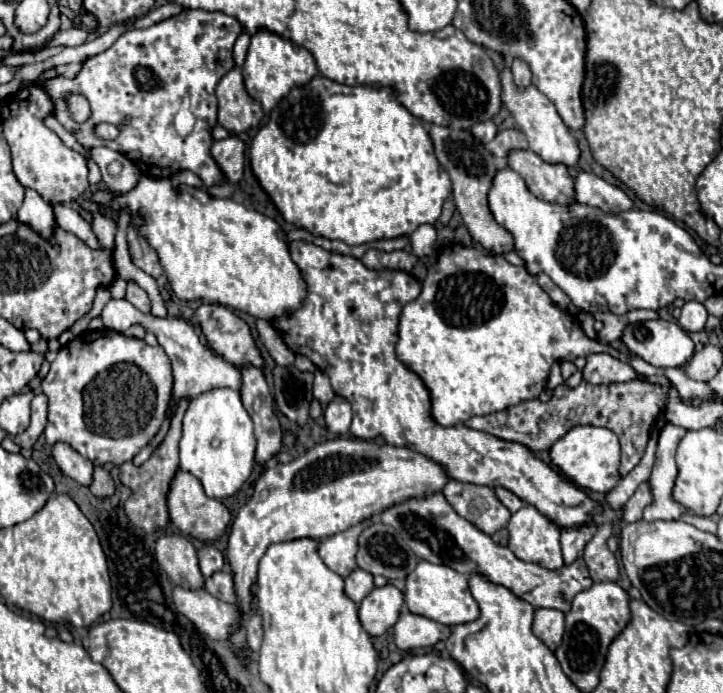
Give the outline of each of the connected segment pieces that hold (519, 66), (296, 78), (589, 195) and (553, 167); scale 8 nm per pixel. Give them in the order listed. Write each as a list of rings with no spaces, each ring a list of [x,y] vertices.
[[[514,59],[514,61],[512,61],[512,73],[514,73],[514,79],[516,79],[516,85],[518,85],[518,87],[530,85],[532,71],[530,71],[528,63],[524,63],[522,59]]]
[[[258,31],[252,37],[246,63],[242,67],[242,75],[244,75],[244,85],[246,85],[248,95],[256,99],[266,113],[270,113],[282,99],[290,95],[294,87],[308,85],[318,75],[318,69],[308,49],[298,47],[292,41],[282,39],[270,31]]]
[[[578,171],[574,175],[574,191],[576,191],[576,203],[584,203],[590,207],[598,207],[604,213],[620,213],[632,209],[630,197],[610,183],[606,183],[602,177],[586,171]]]
[[[512,149],[506,163],[516,171],[532,195],[554,203],[572,203],[572,177],[562,163],[546,163],[530,149]]]

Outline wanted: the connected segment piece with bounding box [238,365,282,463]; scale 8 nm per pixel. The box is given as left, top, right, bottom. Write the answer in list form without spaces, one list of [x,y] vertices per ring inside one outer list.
[[[246,365],[246,367],[240,367],[238,371],[242,375],[240,397],[254,421],[254,435],[258,441],[256,463],[266,463],[282,447],[282,429],[272,411],[272,395],[258,367]]]

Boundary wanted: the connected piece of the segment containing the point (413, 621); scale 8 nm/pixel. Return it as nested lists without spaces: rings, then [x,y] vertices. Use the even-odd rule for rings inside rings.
[[[410,611],[402,613],[396,625],[392,627],[392,639],[398,649],[416,649],[416,647],[432,647],[436,641],[450,635],[450,629],[446,631],[444,625],[414,615]]]

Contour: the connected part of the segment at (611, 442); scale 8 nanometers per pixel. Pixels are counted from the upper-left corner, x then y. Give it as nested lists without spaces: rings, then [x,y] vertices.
[[[574,427],[562,439],[558,439],[550,449],[552,465],[560,469],[572,483],[580,489],[590,489],[596,493],[610,491],[618,481],[618,463],[620,463],[620,445],[618,437],[604,427]]]

